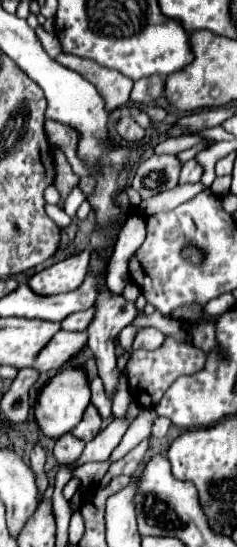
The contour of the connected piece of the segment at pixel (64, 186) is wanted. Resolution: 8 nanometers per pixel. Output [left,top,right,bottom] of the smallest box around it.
[53,146,77,206]

